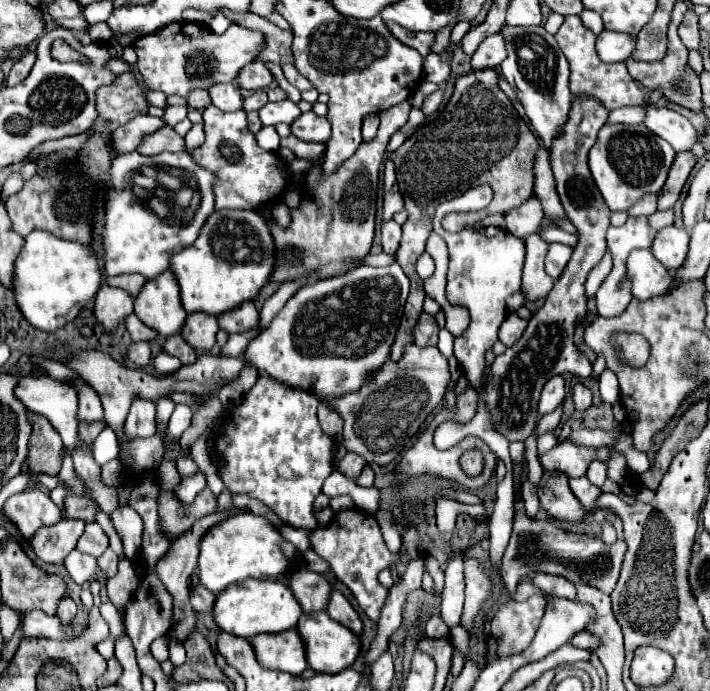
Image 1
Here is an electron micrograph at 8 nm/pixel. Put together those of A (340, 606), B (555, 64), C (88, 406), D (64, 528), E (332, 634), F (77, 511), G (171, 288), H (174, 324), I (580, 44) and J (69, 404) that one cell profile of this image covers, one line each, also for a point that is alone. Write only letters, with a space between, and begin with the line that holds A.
A
B
C
D
E
F
G H
I
J

